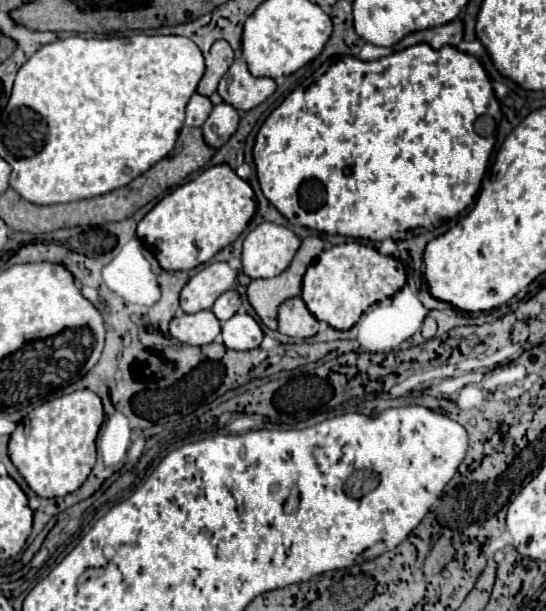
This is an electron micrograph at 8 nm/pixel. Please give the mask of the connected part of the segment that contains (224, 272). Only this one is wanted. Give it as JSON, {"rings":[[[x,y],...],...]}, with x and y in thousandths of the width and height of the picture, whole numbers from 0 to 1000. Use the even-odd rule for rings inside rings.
{"rings":[[[394,427],[364,442],[332,478],[332,504],[346,514],[368,511],[390,501],[390,494],[430,468],[438,442],[427,442],[416,429]]]}

